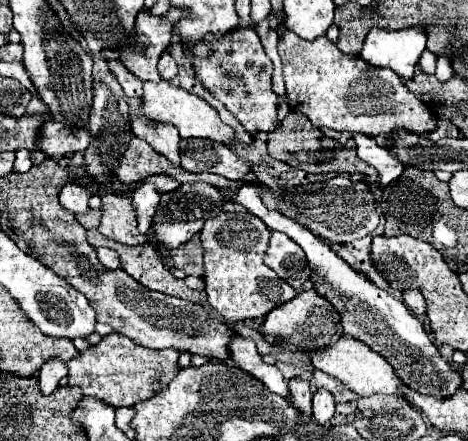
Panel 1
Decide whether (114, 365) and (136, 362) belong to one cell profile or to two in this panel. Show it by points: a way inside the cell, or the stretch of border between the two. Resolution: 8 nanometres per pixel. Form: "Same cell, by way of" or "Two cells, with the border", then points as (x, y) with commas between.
Same cell, by way of (125, 364)

